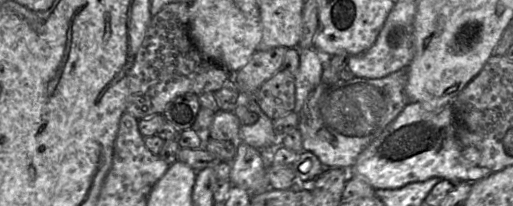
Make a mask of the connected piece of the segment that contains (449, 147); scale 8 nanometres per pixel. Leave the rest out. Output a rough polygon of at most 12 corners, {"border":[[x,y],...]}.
{"border":[[408,103],[349,173],[374,189],[474,183],[452,104]]}

